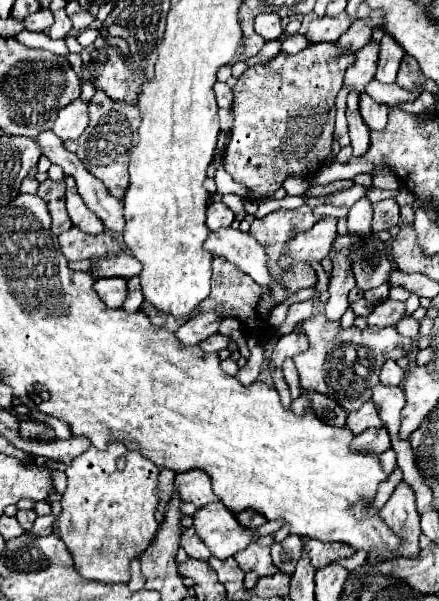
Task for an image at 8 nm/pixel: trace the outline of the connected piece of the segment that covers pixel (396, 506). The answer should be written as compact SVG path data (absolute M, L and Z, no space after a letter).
M404 480L396 486L392 496L384 504L382 518L386 518L386 522L394 528L394 532L398 532L398 536L402 536L402 540L406 540L406 558L418 556L418 552L420 552L418 536L422 534L420 516L416 512L414 492Z

